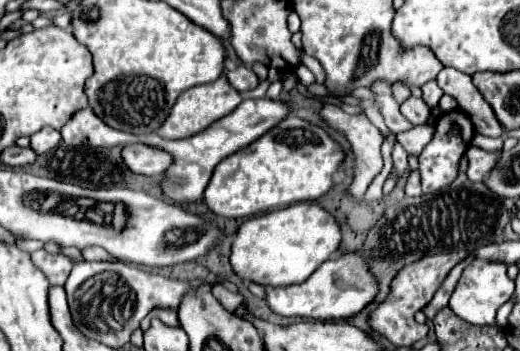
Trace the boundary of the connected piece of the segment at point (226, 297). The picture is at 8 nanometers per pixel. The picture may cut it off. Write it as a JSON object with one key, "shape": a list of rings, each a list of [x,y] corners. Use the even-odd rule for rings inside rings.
{"shape":[[[219,283],[213,285],[213,295],[215,295],[229,311],[235,311],[237,305],[243,303],[243,295],[241,295],[241,293],[231,293],[231,291],[227,291],[227,289]]]}

